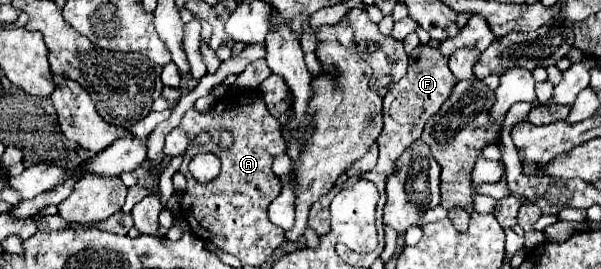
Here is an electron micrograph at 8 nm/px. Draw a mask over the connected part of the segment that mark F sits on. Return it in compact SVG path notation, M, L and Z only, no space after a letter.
M418 46L418 48L414 48L414 50L412 50L412 52L410 52L410 54L408 54L408 58L410 58L410 66L408 66L408 74L406 74L406 76L404 76L404 78L402 78L402 80L400 80L400 82L396 82L396 84L394 84L394 86L392 86L392 88L390 88L390 90L388 90L388 92L386 92L386 96L384 96L384 128L382 128L382 132L380 132L380 136L378 136L378 148L380 148L380 158L378 158L378 164L376 164L376 168L372 168L372 170L370 170L370 172L366 172L366 174L364 174L364 178L366 178L366 180L370 180L370 182L374 182L374 184L376 184L376 186L378 186L378 190L380 190L380 202L378 202L377 207L376 207L376 218L382 218L382 228L380 228L380 222L378 222L378 220L376 220L376 227L378 230L378 244L380 244L380 236L382 236L382 238L384 238L384 246L385 246L385 234L384 234L384 229L383 229L383 209L386 204L386 180L388 180L388 176L390 176L390 174L392 174L392 172L394 172L394 170L396 170L396 160L398 160L398 158L400 158L400 156L402 156L402 152L404 152L404 150L406 150L406 148L410 148L410 146L412 146L412 142L416 142L416 140L418 140L418 138L420 138L420 134L422 134L422 130L424 130L424 124L426 124L426 122L428 122L428 118L432 118L432 116L434 116L434 114L436 114L436 112L438 112L438 110L440 110L440 106L442 106L442 104L444 104L444 102L446 102L446 100L448 100L448 98L450 98L450 94L452 94L452 88L454 88L454 84L456 84L456 82L454 82L454 76L452 76L452 74L450 74L450 68L448 68L448 66L446 66L446 62L448 62L448 58L444 58L444 56L442 56L442 54L438 54L438 50L436 50L436 48L430 48L430 46Z

